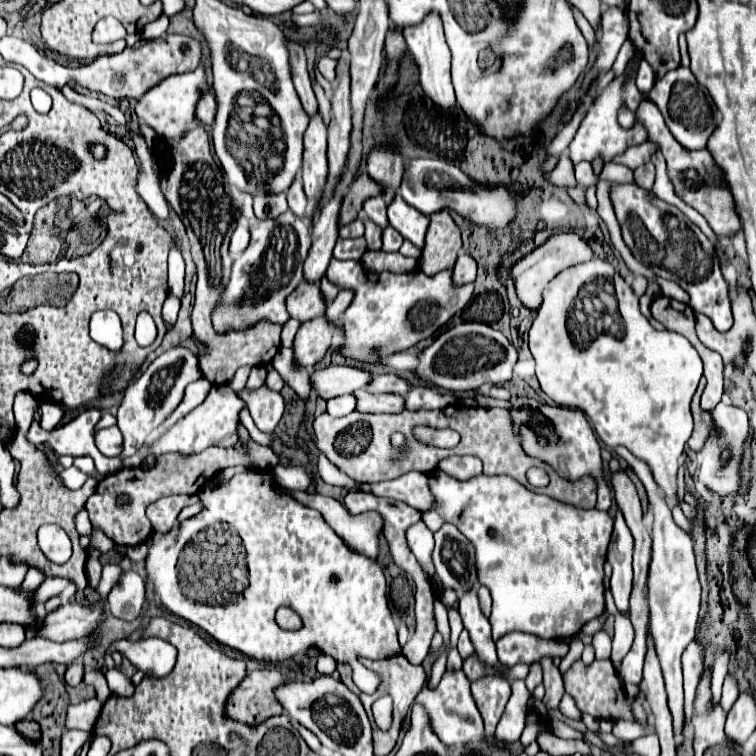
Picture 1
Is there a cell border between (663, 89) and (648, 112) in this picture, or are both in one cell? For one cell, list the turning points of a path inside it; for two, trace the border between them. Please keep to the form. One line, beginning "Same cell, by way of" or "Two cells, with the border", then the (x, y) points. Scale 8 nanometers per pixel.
Two cells, with the border (649, 98), (662, 112), (668, 130), (684, 148), (688, 150), (707, 149)

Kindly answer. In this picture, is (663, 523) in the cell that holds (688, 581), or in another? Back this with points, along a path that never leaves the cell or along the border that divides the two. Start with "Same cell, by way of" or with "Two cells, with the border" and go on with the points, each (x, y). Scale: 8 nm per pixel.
Same cell, by way of (670, 552)

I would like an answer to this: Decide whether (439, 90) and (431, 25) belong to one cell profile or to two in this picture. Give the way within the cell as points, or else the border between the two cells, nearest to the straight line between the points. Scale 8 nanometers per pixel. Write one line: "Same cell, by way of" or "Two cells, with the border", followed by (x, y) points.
Same cell, by way of (435, 58)

